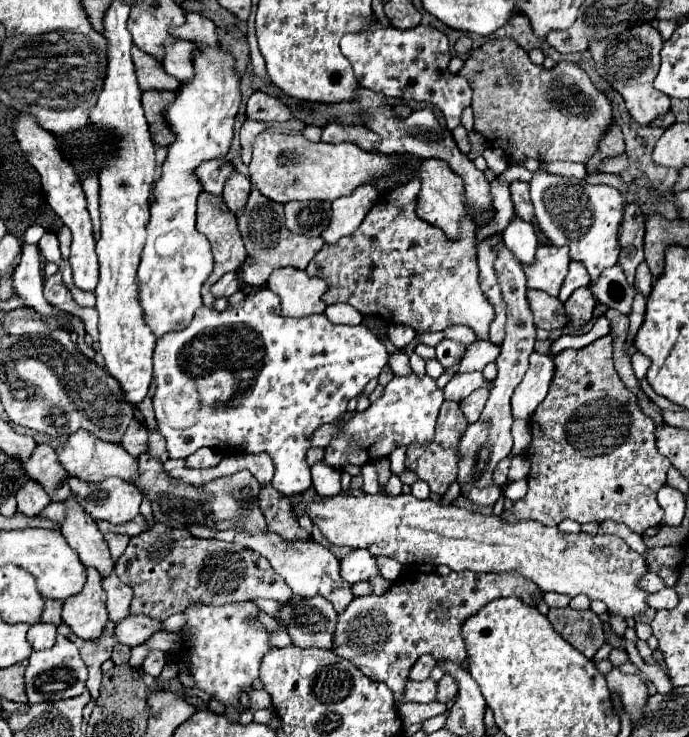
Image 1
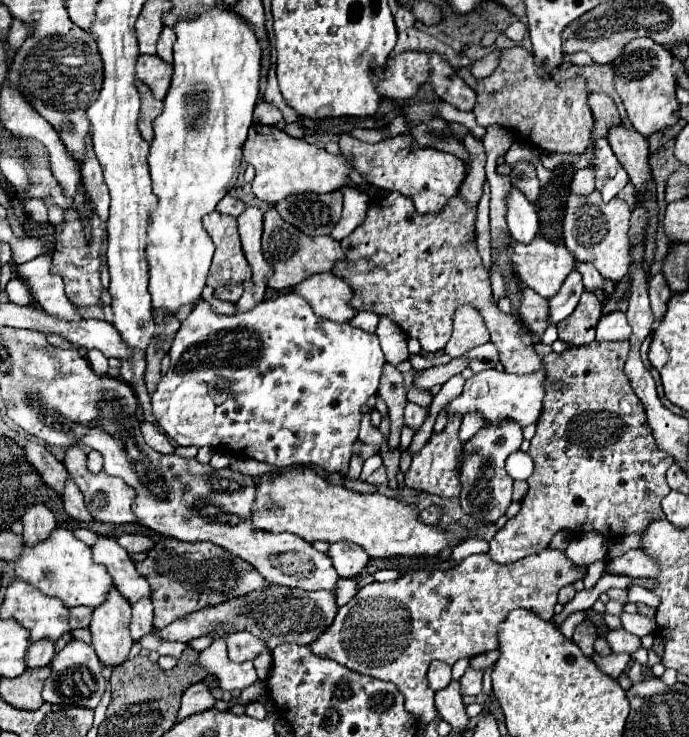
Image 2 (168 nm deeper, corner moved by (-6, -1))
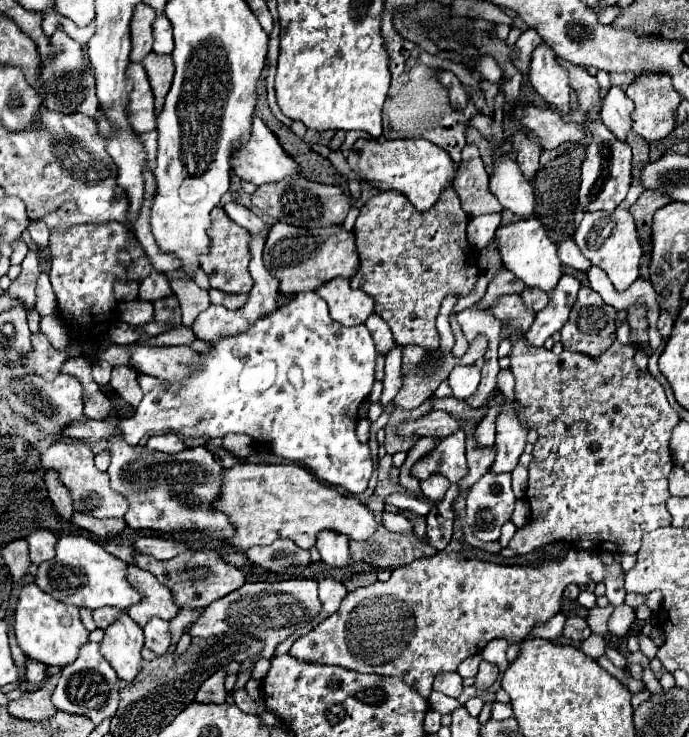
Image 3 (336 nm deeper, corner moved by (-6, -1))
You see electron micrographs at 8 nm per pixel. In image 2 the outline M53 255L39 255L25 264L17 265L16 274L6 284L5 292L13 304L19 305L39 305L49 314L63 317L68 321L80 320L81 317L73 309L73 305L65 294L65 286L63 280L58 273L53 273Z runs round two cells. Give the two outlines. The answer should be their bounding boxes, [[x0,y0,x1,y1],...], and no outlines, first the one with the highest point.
[[16,255,80,321],[5,274,35,305]]

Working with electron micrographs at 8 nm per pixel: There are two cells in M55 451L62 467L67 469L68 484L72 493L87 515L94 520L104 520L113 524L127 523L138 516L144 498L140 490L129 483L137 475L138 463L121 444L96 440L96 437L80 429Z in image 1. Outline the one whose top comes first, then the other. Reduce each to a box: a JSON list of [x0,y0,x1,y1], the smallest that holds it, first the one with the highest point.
[[55,429,138,483],[68,476,144,524]]

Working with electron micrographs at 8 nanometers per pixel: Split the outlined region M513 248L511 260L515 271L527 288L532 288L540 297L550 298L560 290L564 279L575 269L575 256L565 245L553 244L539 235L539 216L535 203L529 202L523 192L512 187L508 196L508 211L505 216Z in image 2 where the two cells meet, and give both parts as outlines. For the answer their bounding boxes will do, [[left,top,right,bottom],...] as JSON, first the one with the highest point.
[[505,187,539,244],[511,235,575,298]]

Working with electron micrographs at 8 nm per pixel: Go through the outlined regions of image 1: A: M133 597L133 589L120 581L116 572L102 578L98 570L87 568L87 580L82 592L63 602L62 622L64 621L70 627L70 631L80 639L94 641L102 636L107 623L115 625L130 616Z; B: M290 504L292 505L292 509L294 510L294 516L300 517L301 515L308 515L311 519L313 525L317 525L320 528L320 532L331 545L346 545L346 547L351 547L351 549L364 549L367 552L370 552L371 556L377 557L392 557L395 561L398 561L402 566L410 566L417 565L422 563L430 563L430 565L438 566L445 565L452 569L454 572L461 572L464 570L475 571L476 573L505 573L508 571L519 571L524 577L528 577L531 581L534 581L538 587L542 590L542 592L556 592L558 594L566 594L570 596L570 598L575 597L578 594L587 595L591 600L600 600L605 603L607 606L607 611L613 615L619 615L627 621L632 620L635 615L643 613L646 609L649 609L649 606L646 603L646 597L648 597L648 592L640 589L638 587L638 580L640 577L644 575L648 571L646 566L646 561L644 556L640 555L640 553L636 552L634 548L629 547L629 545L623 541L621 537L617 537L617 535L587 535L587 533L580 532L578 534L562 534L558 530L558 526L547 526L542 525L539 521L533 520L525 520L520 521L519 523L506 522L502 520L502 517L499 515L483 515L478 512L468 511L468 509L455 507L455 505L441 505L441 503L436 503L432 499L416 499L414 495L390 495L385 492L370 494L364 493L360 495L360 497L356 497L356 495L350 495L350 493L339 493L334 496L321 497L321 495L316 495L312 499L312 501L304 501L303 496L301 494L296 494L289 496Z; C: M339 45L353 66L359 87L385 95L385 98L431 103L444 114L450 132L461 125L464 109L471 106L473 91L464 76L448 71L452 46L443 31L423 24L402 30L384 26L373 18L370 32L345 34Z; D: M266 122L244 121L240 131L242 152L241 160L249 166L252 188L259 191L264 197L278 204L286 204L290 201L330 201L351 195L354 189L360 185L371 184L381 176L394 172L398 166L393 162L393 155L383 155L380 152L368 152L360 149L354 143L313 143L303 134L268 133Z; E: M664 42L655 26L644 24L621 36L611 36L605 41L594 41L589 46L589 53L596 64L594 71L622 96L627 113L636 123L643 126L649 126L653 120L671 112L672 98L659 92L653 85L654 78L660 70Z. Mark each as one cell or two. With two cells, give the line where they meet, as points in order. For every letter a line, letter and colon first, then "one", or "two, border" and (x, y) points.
A: two, border (103, 578), (102, 587), (106, 595), (109, 621)
B: one
C: one
D: two, border (264, 131), (260, 132), (253, 139), (249, 165)
E: one

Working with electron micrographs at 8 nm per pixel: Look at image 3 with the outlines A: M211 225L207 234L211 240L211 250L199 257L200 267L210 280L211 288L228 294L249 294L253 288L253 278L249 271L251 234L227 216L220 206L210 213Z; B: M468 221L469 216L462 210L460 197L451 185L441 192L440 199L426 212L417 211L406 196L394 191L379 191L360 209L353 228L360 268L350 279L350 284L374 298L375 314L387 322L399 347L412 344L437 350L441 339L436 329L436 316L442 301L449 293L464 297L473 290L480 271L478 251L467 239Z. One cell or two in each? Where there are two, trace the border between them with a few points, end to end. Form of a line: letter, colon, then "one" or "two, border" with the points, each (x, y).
A: one
B: one

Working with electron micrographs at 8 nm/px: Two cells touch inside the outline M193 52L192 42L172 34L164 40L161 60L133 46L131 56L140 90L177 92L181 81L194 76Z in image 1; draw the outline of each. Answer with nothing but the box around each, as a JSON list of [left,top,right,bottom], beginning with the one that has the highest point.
[[161,34,195,82],[131,46,180,92]]

